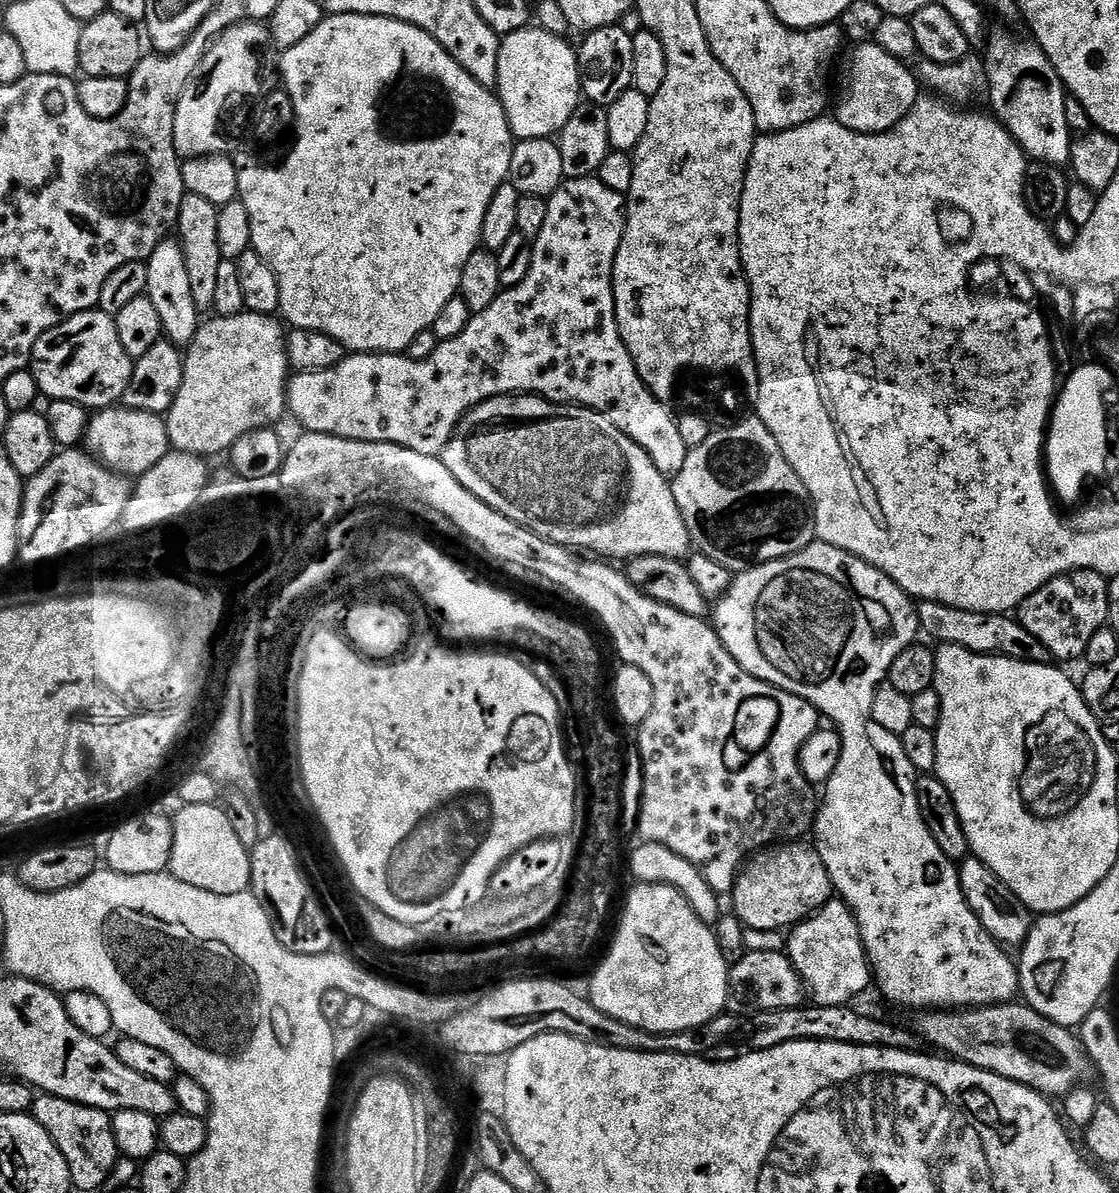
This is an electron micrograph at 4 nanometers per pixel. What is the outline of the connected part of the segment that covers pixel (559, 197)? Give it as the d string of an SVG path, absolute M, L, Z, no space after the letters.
M578 176L575 178L565 179L563 184L559 184L556 187L556 191L552 193L551 196L547 197L546 207L544 210L544 221L542 222L542 230L538 230L538 234L531 241L530 244L530 266L526 270L526 278L522 278L522 282L517 284L515 288L504 288L500 295L494 298L494 302L490 302L490 306L486 310L475 313L472 319L469 320L466 330L462 330L457 336L452 336L449 340L441 340L435 346L436 349L429 354L425 360L411 360L408 354L397 354L394 352L353 352L351 354L345 355L345 360L341 364L332 364L329 368L322 368L324 366L313 366L309 367L307 370L297 371L295 375L289 379L286 385L286 408L287 411L292 411L292 416L301 424L301 429L307 430L309 432L326 432L329 436L346 436L353 440L388 440L391 444L400 444L403 448L412 448L416 452L427 452L429 454L439 453L440 447L449 439L453 439L454 433L456 431L456 425L460 423L465 412L469 408L485 401L489 400L491 396L506 396L509 394L535 394L538 396L546 396L549 400L554 400L557 402L563 402L565 404L575 404L584 405L587 408L592 408L596 412L602 412L604 415L609 416L610 419L617 424L620 429L625 432L626 435L630 437L634 442L638 442L638 446L642 446L642 450L646 450L646 454L650 454L650 458L654 462L654 466L658 466L658 470L666 477L675 476L678 470L682 470L682 462L686 462L688 457L689 446L686 442L682 442L682 430L680 429L680 420L678 416L668 409L669 405L663 400L657 400L656 395L647 388L644 384L644 380L638 374L638 370L634 366L634 358L630 354L630 350L626 350L626 342L622 342L622 334L618 330L618 322L616 321L616 311L614 310L614 290L612 289L612 271L614 270L614 258L618 254L618 246L622 242L622 234L624 233L624 214L626 211L626 200L623 195L620 196L611 188L608 184L603 184L602 181L596 180L600 178L593 178L592 176Z

